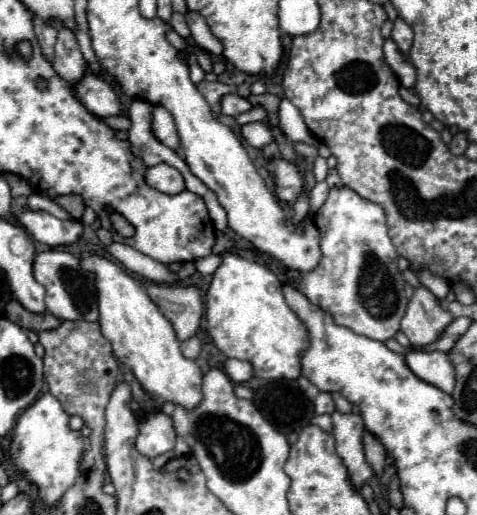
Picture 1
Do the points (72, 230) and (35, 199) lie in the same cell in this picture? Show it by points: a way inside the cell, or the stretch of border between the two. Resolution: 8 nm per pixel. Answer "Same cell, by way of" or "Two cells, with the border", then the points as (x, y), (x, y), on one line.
Two cells, with the border (28, 197), (26, 208), (43, 210), (62, 220), (73, 219)

